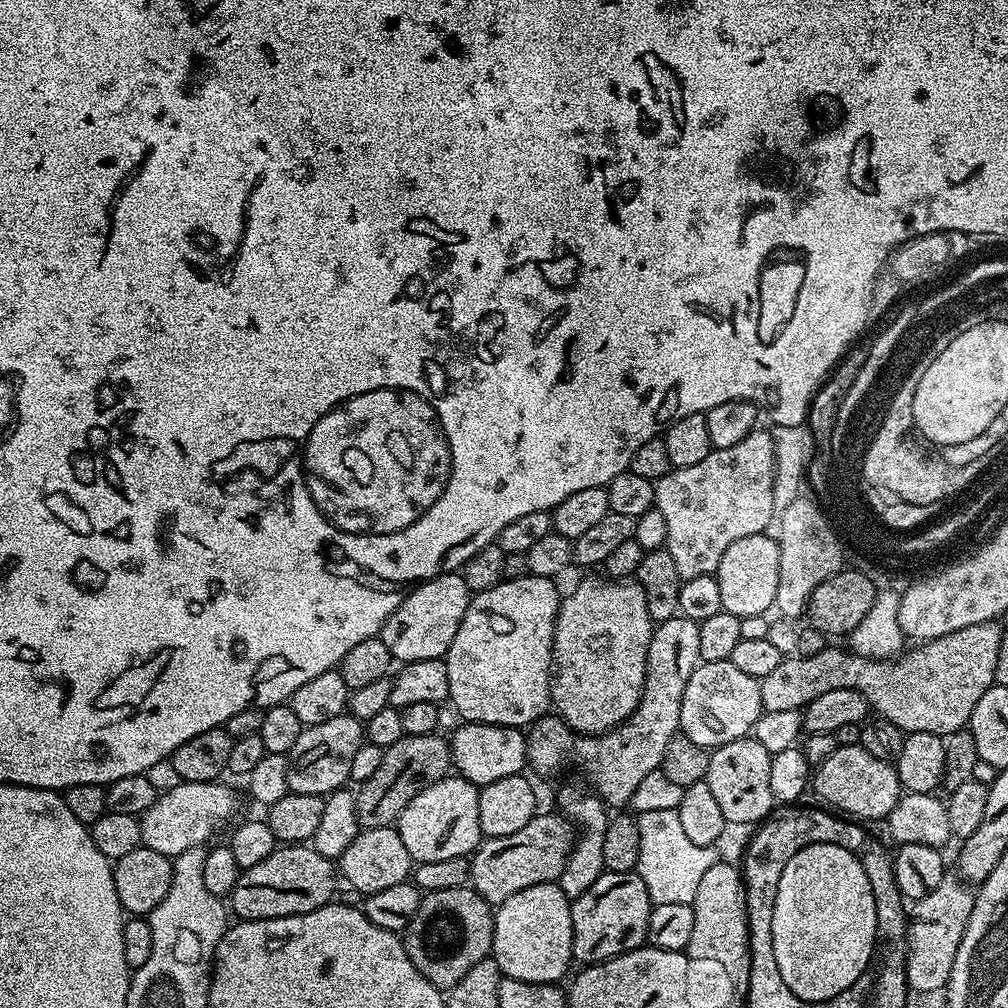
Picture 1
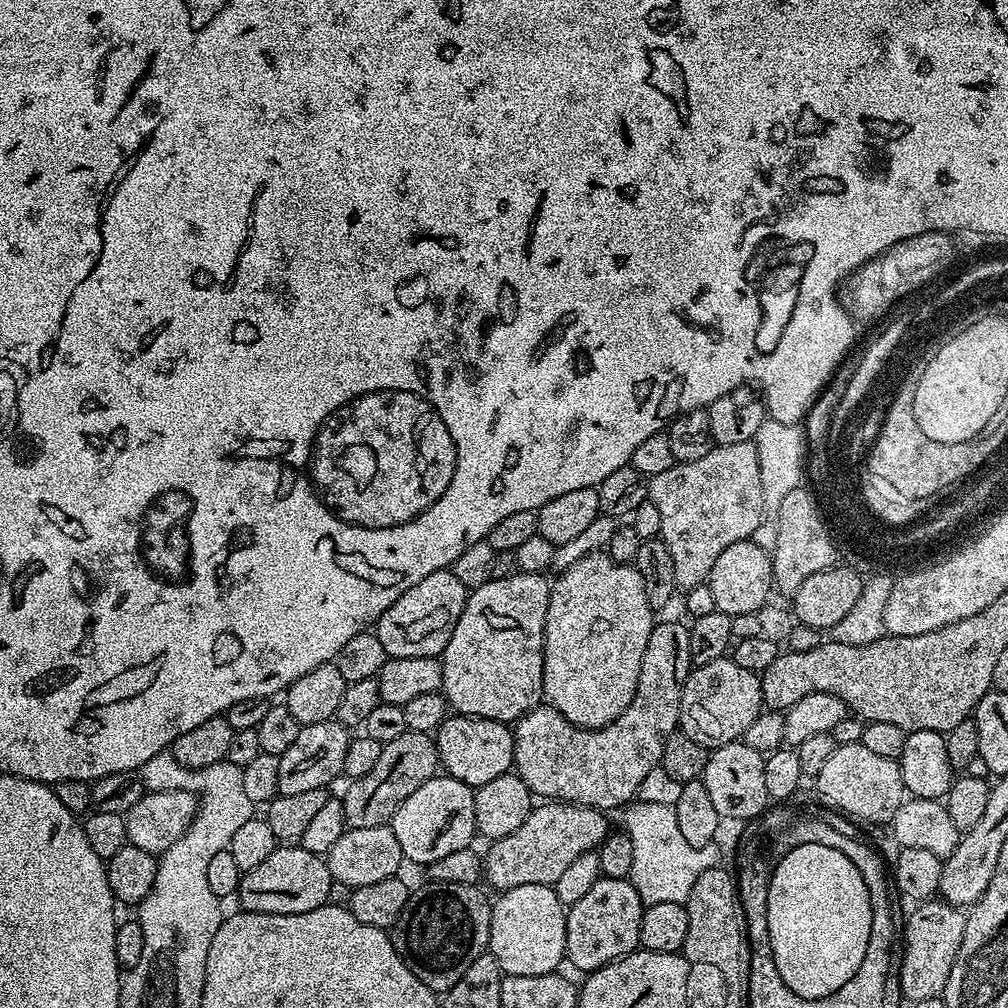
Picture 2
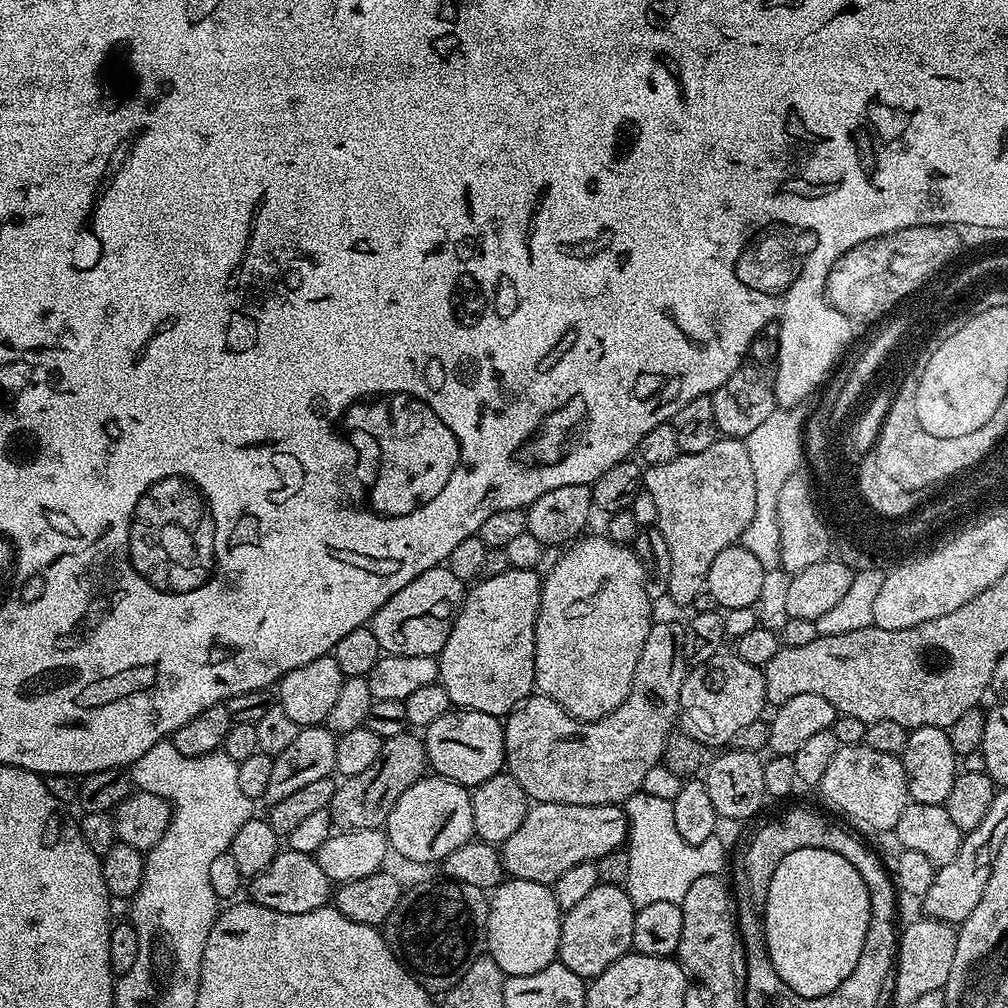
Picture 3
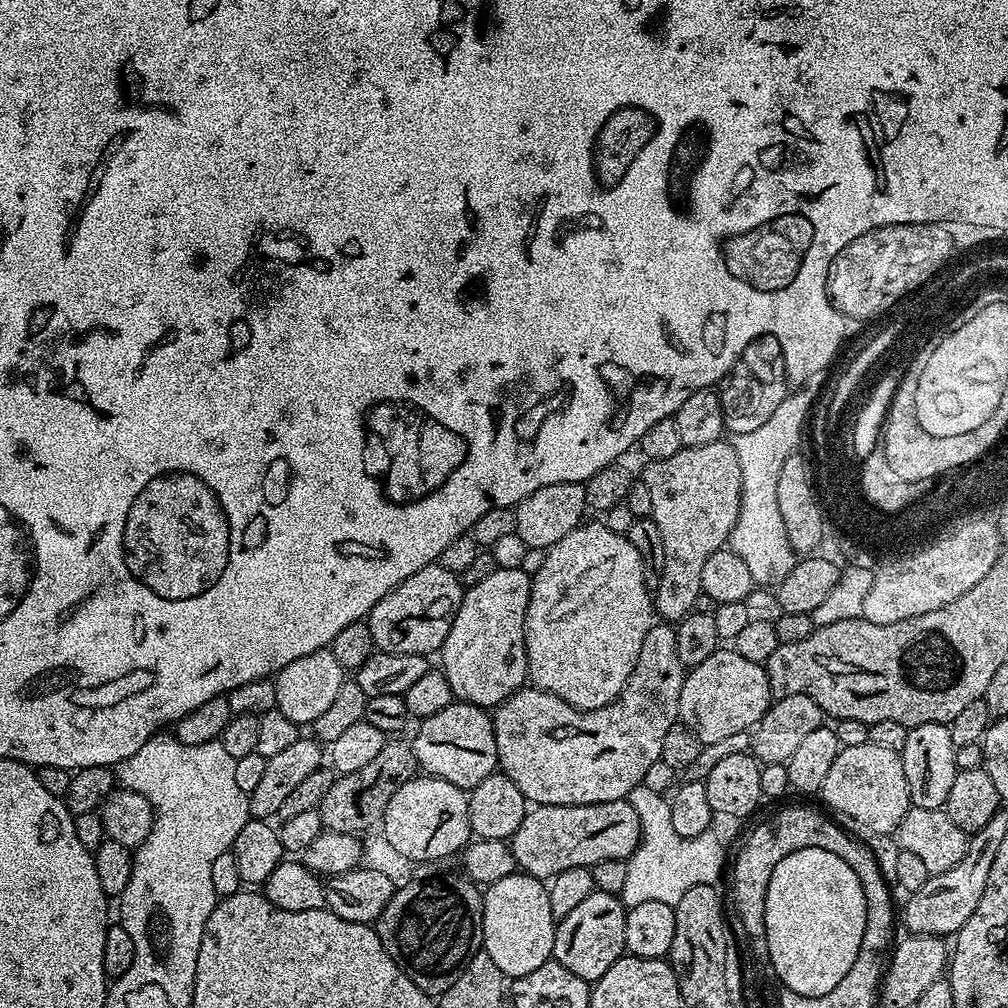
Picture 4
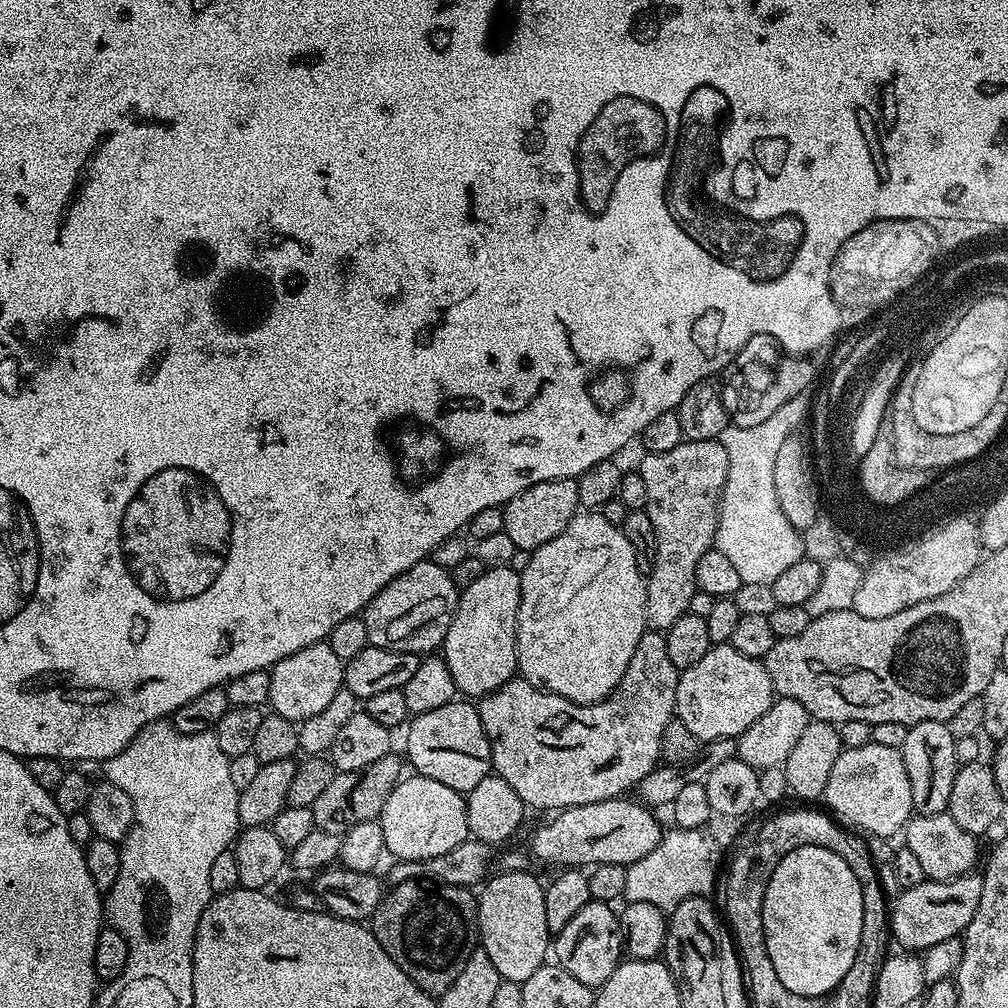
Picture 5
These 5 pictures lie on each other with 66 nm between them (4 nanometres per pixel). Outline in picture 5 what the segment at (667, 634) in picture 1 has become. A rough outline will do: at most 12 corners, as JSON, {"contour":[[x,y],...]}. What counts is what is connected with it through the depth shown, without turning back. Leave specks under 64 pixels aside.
{"contour":[[646,630],[605,700],[522,678],[478,700],[529,809],[623,797],[661,763],[681,669]]}

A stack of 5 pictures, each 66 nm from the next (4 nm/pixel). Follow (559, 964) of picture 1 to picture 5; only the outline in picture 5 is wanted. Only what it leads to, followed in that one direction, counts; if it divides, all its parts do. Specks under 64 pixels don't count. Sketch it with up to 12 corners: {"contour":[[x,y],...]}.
{"contour":[[501,871],[476,917],[501,981],[523,984],[550,956],[545,885]]}

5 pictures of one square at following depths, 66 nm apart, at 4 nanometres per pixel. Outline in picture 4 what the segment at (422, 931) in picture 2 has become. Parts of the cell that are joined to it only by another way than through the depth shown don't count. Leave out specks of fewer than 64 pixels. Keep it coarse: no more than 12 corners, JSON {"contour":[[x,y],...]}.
{"contour":[[467,879],[393,891],[374,925],[418,990],[438,998],[482,944]]}

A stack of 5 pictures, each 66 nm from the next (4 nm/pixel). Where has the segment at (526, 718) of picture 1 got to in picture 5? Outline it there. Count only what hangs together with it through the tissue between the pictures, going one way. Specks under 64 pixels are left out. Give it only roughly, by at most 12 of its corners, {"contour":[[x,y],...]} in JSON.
{"contour":[[520,573],[459,593],[442,659],[461,697],[517,675]]}

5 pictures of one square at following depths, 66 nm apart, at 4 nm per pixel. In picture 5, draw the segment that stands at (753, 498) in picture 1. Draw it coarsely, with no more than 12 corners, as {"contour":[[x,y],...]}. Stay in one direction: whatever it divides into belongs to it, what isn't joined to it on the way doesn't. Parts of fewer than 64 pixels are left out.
{"contour":[[719,439],[649,452],[638,471],[658,542],[647,627],[666,630],[713,551]]}

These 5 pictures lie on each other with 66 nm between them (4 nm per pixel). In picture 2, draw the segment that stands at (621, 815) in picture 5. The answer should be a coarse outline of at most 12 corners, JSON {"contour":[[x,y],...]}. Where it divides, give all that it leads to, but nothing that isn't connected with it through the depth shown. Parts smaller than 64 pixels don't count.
{"contour":[[535,805],[485,851],[497,891],[555,885],[610,831],[603,811]]}

